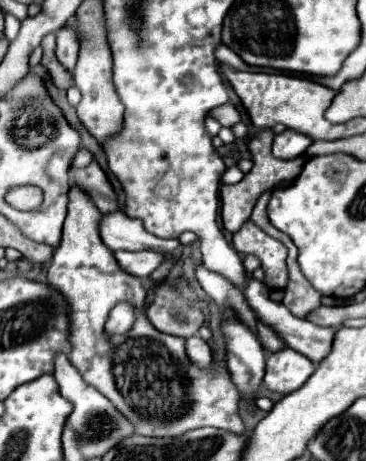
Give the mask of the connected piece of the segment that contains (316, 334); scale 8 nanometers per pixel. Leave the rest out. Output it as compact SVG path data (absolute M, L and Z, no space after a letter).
M250 277L248 287L246 287L246 291L244 291L244 297L246 297L248 305L256 311L256 315L258 315L264 323L268 323L272 329L278 331L278 335L284 339L284 343L286 343L288 347L292 347L294 351L304 353L304 355L306 355L312 363L316 363L316 365L318 365L320 361L324 361L326 355L328 355L328 351L332 349L332 339L334 339L334 335L336 335L338 329L320 327L320 325L316 325L316 323L312 323L312 321L306 321L306 319L296 319L282 303L272 301L272 299L268 297L268 291L270 291L270 289L268 289L262 281L256 281L256 279Z

